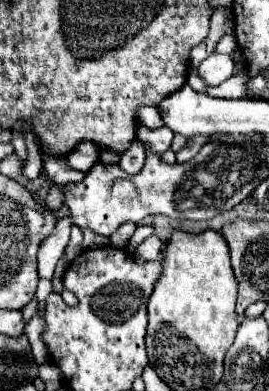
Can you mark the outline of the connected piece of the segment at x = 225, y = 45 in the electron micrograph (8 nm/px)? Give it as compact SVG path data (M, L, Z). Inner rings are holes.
M226 33L226 37L222 37L216 45L216 53L226 53L226 55L234 55L238 49L236 45L236 37L234 33Z

